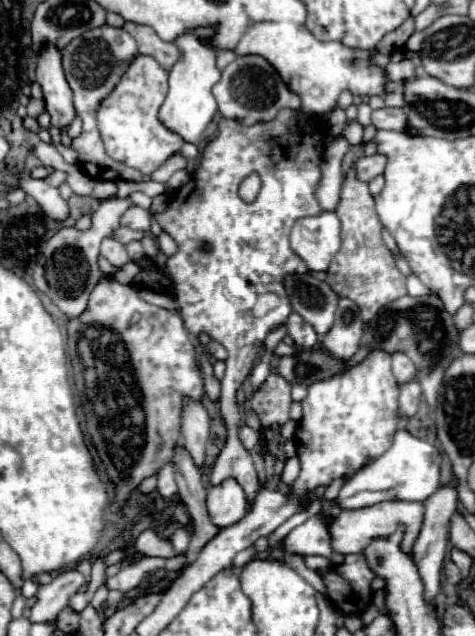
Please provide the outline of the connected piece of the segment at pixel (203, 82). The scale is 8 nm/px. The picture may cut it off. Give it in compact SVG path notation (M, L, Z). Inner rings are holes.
M217 24L189 28L175 40L181 56L169 72L169 92L159 110L159 118L167 128L183 136L185 142L199 142L203 130L217 112L217 102L211 94L211 88L221 80L221 70L217 68L217 48L205 44L213 40L213 34L217 34Z

